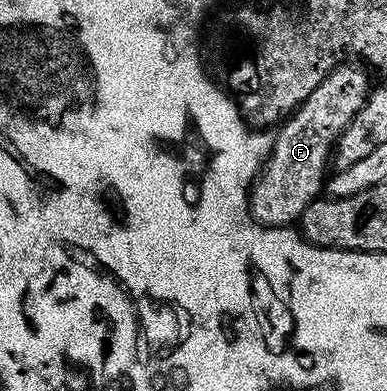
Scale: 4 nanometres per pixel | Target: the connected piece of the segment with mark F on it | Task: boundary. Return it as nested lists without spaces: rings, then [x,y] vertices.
[[[357,63],[338,64],[337,68],[332,69],[323,79],[323,83],[319,83],[319,87],[315,87],[315,91],[311,91],[311,95],[307,95],[305,102],[298,109],[293,110],[285,118],[280,128],[276,130],[278,133],[277,138],[273,141],[273,150],[270,153],[268,150],[260,172],[247,193],[247,208],[253,214],[254,221],[258,221],[261,226],[292,226],[300,218],[302,211],[312,201],[316,201],[322,196],[323,186],[327,180],[325,164],[328,161],[330,164],[331,158],[335,153],[337,141],[351,123],[351,119],[355,119],[355,115],[363,107],[366,97],[371,92],[369,77],[360,67],[362,68]]]

